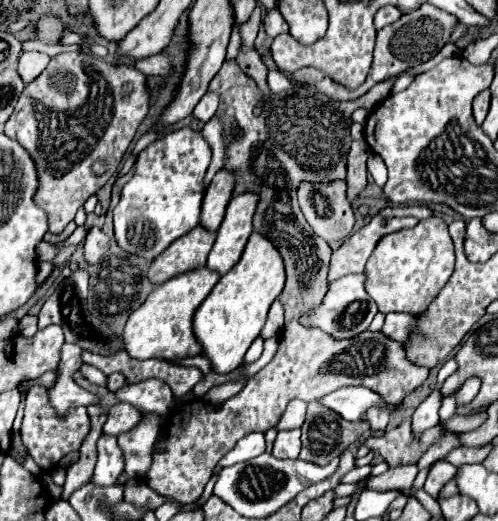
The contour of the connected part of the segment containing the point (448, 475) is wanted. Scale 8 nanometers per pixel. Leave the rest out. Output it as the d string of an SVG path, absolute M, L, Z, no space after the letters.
M438 461L428 473L428 479L424 483L424 491L430 493L432 497L436 497L442 491L442 487L452 479L452 475L456 475L456 467L450 465L448 461Z

